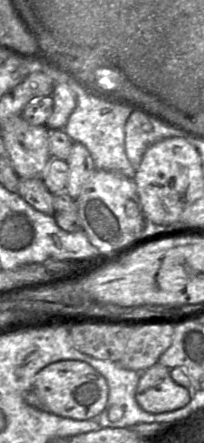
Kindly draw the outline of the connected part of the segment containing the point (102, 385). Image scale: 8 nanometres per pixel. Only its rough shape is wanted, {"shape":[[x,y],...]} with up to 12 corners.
{"shape":[[83,361],[47,365],[32,389],[45,410],[90,420],[105,378]]}

